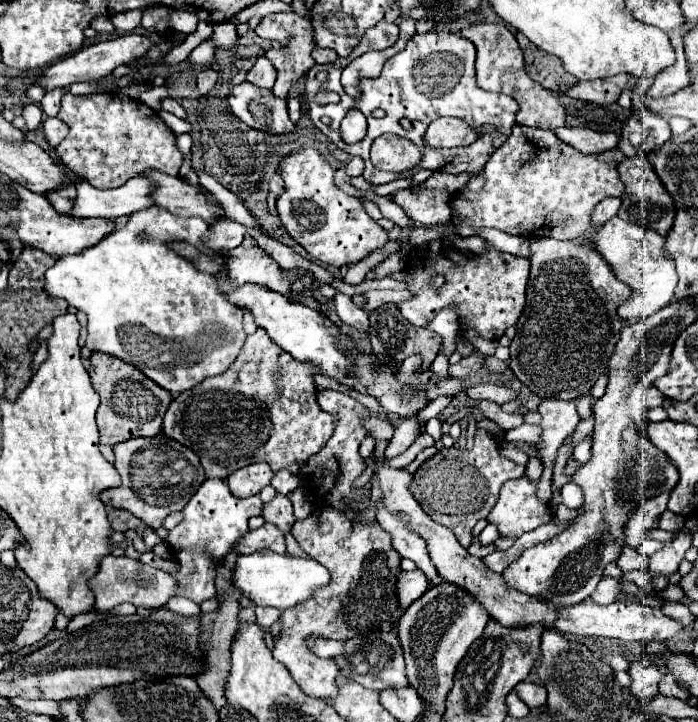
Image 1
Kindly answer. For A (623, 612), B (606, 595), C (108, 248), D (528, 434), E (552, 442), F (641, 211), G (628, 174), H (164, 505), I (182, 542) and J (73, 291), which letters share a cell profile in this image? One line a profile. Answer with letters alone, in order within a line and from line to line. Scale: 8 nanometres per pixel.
A
B
C J
D
E
F G
H
I

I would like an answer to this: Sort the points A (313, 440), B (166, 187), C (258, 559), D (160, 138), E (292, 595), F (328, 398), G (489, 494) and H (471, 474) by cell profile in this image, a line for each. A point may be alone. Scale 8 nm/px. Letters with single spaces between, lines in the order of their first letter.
A
B
C E
D
F
G H

